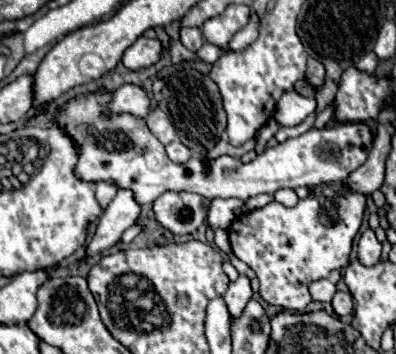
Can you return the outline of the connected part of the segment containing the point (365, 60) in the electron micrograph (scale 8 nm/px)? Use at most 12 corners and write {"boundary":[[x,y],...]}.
{"boundary":[[374,52],[364,54],[356,68],[360,72],[374,72],[378,58]]}

